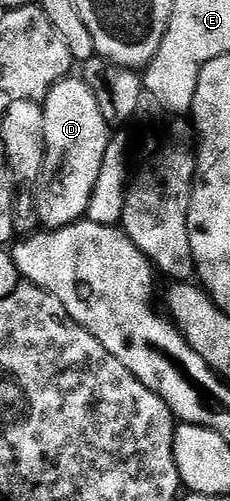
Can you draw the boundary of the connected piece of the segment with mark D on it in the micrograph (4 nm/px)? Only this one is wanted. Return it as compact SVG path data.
M66 78L43 98L45 109L45 161L36 177L37 216L46 229L62 228L88 213L91 194L99 178L103 154L111 139L111 126L95 102L84 79Z

